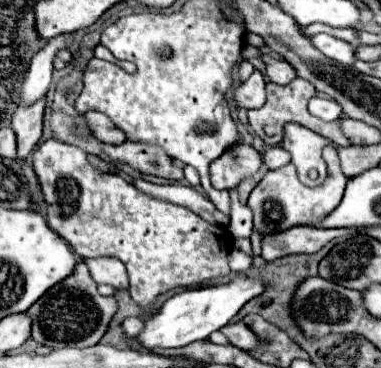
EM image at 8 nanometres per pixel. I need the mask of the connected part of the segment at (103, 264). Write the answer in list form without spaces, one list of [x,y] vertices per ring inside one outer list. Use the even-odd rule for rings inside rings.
[[[95,257],[95,259],[85,259],[83,263],[89,267],[95,283],[113,285],[117,291],[127,289],[127,285],[129,285],[127,269],[119,259],[115,259],[115,257]]]

